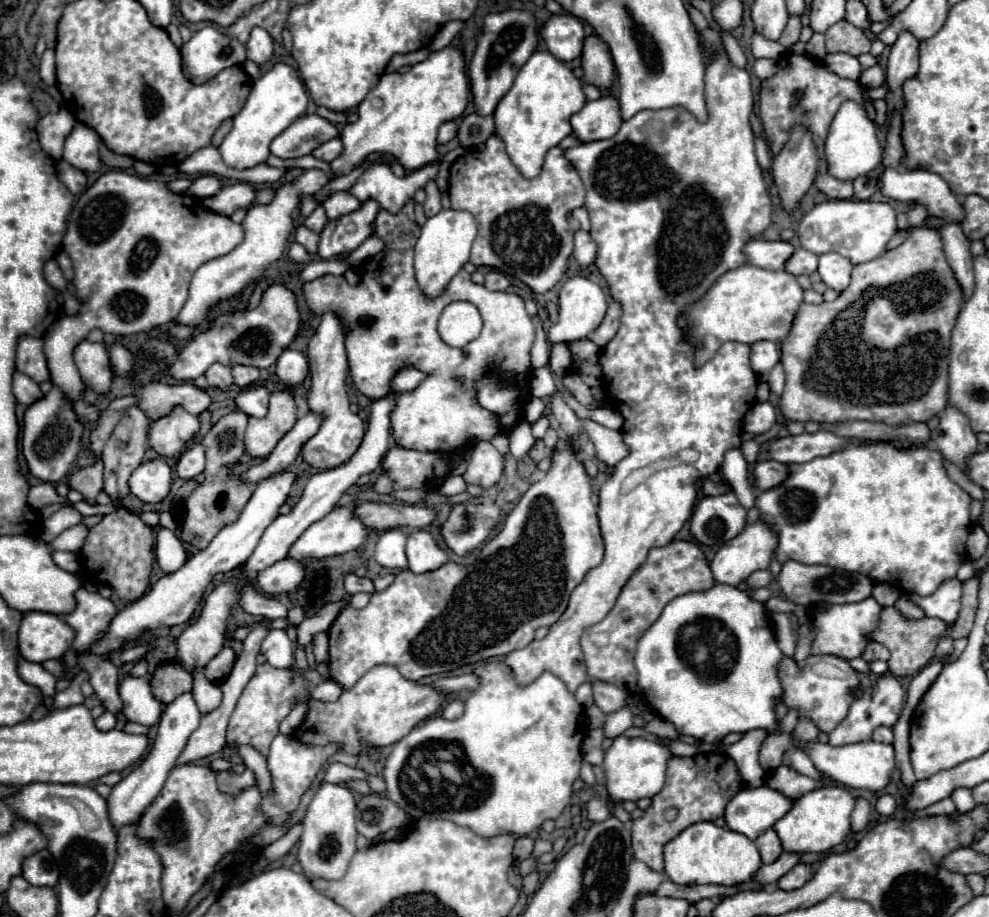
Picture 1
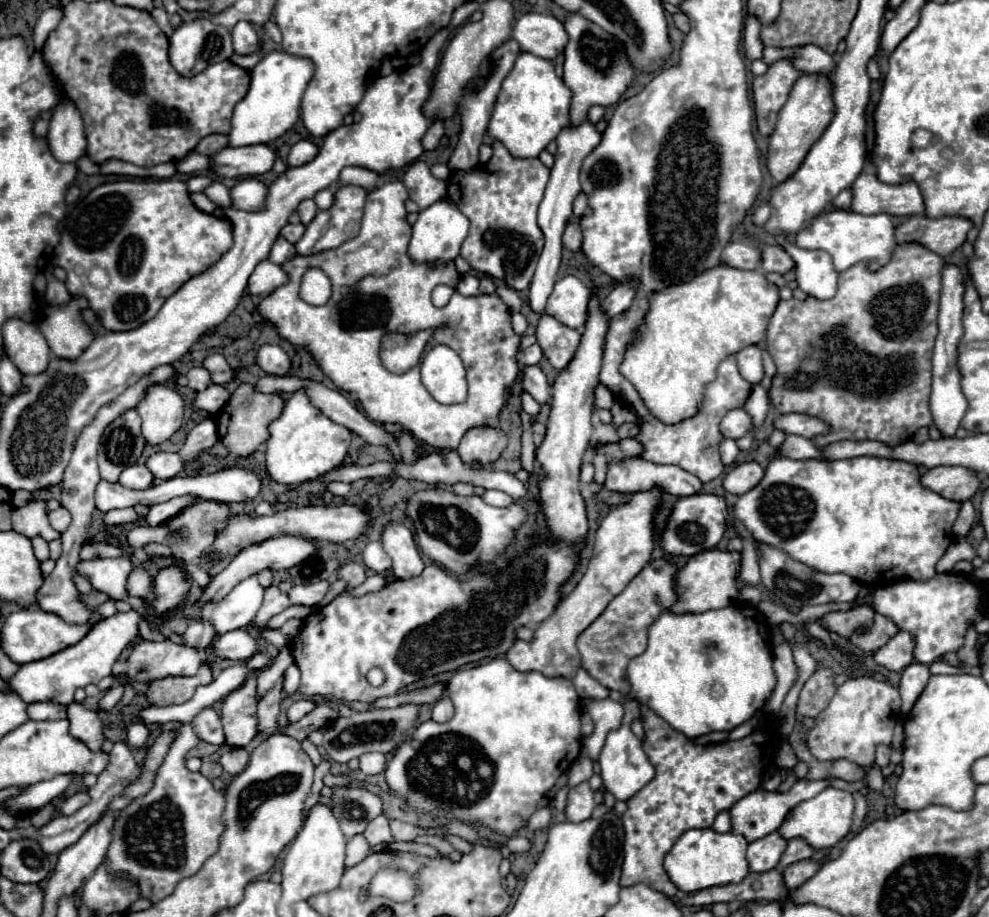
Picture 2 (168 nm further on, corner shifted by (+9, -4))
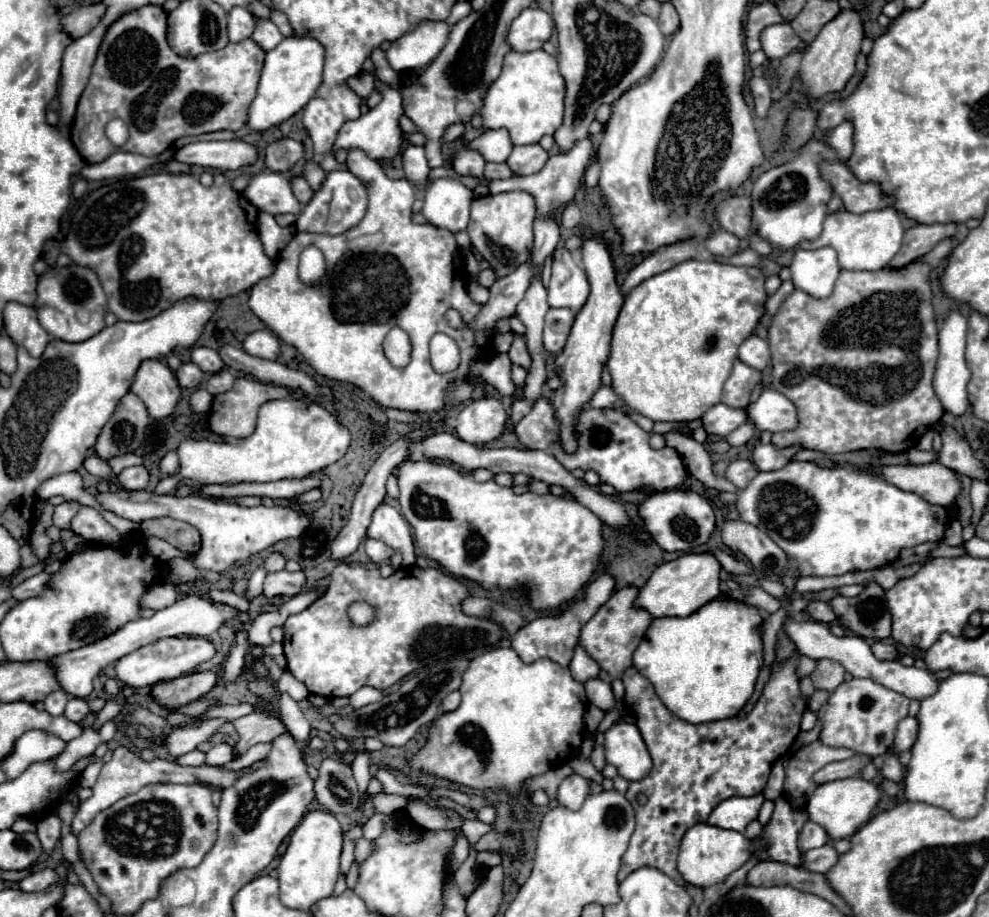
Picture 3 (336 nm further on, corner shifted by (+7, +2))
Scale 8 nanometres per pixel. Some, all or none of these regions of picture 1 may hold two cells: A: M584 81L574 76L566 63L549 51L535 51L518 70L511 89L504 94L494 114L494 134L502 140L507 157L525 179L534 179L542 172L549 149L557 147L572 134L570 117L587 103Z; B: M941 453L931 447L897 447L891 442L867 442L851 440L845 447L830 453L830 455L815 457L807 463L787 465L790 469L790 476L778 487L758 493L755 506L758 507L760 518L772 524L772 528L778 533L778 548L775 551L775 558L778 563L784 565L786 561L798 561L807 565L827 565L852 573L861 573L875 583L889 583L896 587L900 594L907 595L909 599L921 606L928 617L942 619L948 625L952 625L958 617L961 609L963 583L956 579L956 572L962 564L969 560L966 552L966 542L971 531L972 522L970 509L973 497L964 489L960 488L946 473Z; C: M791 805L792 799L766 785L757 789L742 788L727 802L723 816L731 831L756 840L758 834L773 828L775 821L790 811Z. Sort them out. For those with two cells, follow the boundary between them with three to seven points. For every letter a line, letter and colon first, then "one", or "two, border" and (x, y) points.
A: one
B: two, border (955, 578), (946, 580), (933, 592), (925, 596), (914, 593), (906, 594)
C: one

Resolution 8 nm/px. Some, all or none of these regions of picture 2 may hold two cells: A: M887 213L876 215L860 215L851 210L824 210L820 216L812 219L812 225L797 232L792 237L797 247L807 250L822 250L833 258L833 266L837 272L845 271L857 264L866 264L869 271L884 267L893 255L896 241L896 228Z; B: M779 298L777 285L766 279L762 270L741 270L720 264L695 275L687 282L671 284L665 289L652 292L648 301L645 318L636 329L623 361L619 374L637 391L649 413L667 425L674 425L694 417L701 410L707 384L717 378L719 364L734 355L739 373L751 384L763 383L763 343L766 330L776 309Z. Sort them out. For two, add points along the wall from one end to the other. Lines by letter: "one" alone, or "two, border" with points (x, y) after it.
A: one
B: two, border (760, 345), (751, 344), (745, 346), (734, 356)

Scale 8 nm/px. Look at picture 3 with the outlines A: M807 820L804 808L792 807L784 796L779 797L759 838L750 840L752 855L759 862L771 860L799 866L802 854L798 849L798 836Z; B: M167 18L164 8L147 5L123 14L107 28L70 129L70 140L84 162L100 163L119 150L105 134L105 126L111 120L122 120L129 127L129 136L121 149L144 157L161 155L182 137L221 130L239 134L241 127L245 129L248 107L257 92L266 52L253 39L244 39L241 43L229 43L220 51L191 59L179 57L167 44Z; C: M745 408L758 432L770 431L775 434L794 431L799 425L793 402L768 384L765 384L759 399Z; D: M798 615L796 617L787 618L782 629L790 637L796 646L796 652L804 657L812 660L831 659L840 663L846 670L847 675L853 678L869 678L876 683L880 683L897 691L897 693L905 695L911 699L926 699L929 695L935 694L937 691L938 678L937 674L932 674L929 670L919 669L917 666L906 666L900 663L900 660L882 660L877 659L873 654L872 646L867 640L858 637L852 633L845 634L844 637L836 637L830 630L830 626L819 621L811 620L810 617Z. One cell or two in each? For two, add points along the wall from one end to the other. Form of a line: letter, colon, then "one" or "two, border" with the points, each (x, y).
A: one
B: one
C: one
D: one

